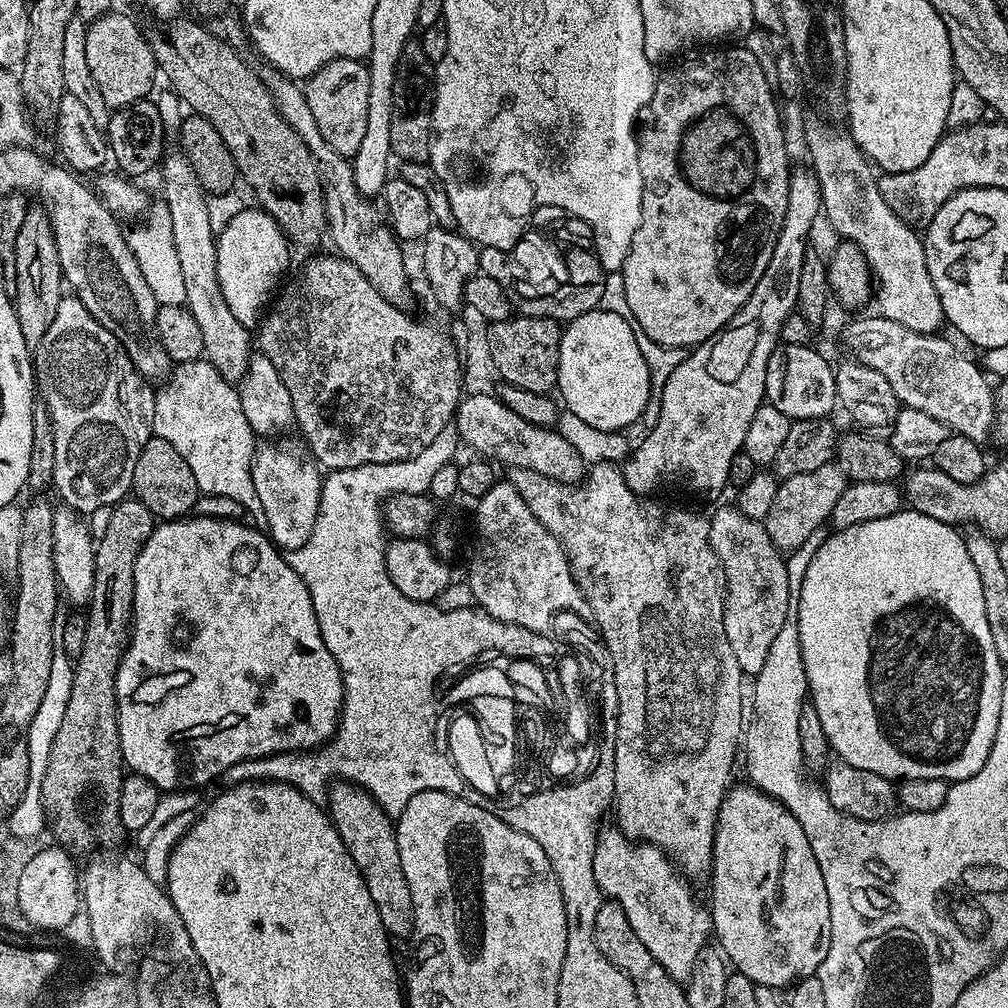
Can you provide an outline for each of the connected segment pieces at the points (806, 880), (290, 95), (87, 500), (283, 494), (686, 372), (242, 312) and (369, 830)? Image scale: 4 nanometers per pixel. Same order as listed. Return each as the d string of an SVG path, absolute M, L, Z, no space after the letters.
M743 783L729 787L716 815L710 871L712 930L715 939L720 939L718 944L727 963L735 971L746 974L757 985L784 990L819 973L830 950L830 898L826 898L826 882L822 882L818 858L814 858L798 818L761 788Z
M276 74L267 77L266 83L275 98L276 109L306 142L310 154L316 159L316 169L320 175L328 215L328 232L330 240L336 243L335 251L354 266L358 266L358 270L362 270L362 274L366 274L373 286L392 304L407 305L412 292L408 289L408 268L404 265L401 241L390 227L389 221L382 215L381 209L376 209L368 201L371 199L360 191L353 161L338 154L338 150L334 150L334 146L330 146L330 142L326 142L326 138L322 137L314 114L311 113L310 104L306 102L303 87L299 83Z
M74 294L61 295L60 301L58 302L58 310L54 314L54 322L50 322L50 330L46 330L46 334L42 334L42 342L38 342L38 346L34 350L34 379L39 397L42 399L42 403L47 406L48 413L50 414L50 422L52 423L52 433L54 434L54 474L52 475L52 484L54 485L54 489L56 488L57 494L64 499L61 501L63 501L67 507L74 508L81 514L89 514L88 512L96 512L99 508L105 507L104 509L107 509L109 506L119 504L121 500L129 495L130 489L132 488L132 479L134 478L134 462L138 462L138 454L142 454L142 446L146 446L146 442L152 436L152 419L154 418L154 402L156 401L156 392L154 391L153 385L145 380L144 377L141 376L140 371L134 367L132 360L128 357L128 351L122 347L119 338L110 330L106 330L106 326L102 326L102 322L98 322L94 318L94 314L90 314L90 310L86 310L86 306L82 306L82 302Z
M284 438L269 439L253 451L250 475L252 477L252 489L258 494L258 502L262 502L263 523L268 524L268 528L266 527L267 535L277 548L285 553L290 553L306 546L306 538L310 538L310 534L314 530L314 522L320 513L322 468L307 451L301 450L299 452L294 441L280 439Z
M811 171L800 172L791 177L788 181L788 209L786 210L786 218L782 222L782 230L778 238L778 246L774 246L774 254L770 254L770 266L766 266L766 274L762 274L762 278L758 278L758 286L754 286L754 294L750 294L750 298L740 307L738 314L733 318L731 324L723 329L715 338L705 340L702 344L697 344L681 359L676 369L666 378L666 386L662 390L662 398L658 402L660 408L660 417L656 420L656 425L652 428L652 433L631 449L631 453L626 460L623 461L622 471L626 482L638 494L652 494L656 488L656 484L660 484L665 480L668 484L677 484L680 488L685 488L688 492L697 492L698 495L704 496L707 492L720 492L724 487L729 487L730 481L730 462L734 462L734 458L742 451L744 439L746 438L746 430L750 430L750 422L754 418L754 414L758 411L761 404L765 403L766 372L767 363L770 362L770 356L775 351L777 345L781 343L780 331L784 323L792 312L797 311L798 305L798 278L802 278L802 262L806 258L806 254L810 251L808 244L808 235L812 232L812 227L816 224L816 219L822 216L820 184L817 177Z
M259 206L251 207L234 213L215 237L217 280L221 284L222 295L234 317L249 330L259 325L266 305L285 279L284 271L288 268L288 248L290 249L290 241L275 218Z
M336 782L327 789L326 811L332 818L332 825L340 831L350 858L354 858L366 882L366 890L370 890L370 898L374 898L374 906L378 906L378 918L382 918L382 926L389 937L411 937L414 910L410 886L406 882L406 874L402 874L402 858L398 854L393 817L384 813L380 803L365 788L351 782Z

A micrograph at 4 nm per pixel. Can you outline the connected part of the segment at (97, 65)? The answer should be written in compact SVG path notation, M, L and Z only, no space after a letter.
M119 10L107 12L88 24L86 62L90 65L90 74L94 74L94 82L98 82L102 90L102 98L112 110L145 99L158 73L149 37L144 37L143 30Z

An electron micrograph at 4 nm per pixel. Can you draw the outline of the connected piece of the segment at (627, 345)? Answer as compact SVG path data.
M602 307L567 321L560 333L556 379L556 388L564 395L563 407L598 430L611 433L628 430L652 400L652 371L648 368L648 359L642 354L640 342L641 337L628 316L608 312Z

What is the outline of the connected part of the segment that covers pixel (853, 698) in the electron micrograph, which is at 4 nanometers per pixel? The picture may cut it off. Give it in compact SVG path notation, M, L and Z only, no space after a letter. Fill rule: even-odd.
M901 510L886 518L841 528L831 534L833 536L825 544L821 543L817 547L804 585L798 590L800 649L808 679L808 692L822 720L831 751L850 766L874 771L893 782L922 778L955 782L978 774L992 753L1000 722L1002 686L1006 676L1005 665L994 646L994 634L990 634L990 622L986 622L986 598L982 598L982 581L978 578L974 562L970 560L963 535L953 525L938 522L938 518L930 518L915 510Z

